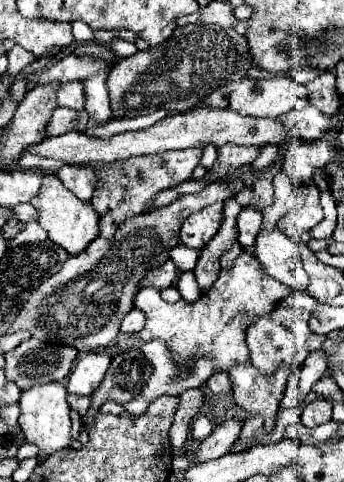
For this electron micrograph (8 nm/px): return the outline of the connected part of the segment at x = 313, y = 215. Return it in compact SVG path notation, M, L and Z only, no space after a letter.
M309 184L305 188L297 188L295 206L287 210L287 214L277 222L277 230L285 232L291 240L297 240L303 232L309 232L323 220L323 208L319 204L319 190Z

